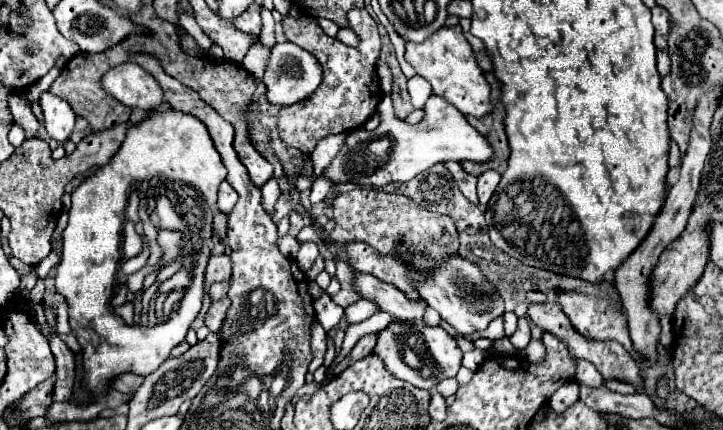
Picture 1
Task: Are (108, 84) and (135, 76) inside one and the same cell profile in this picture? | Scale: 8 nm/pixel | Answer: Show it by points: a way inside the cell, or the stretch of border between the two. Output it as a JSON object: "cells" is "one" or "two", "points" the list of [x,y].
{"cells":"one","points":[[127,74]]}

